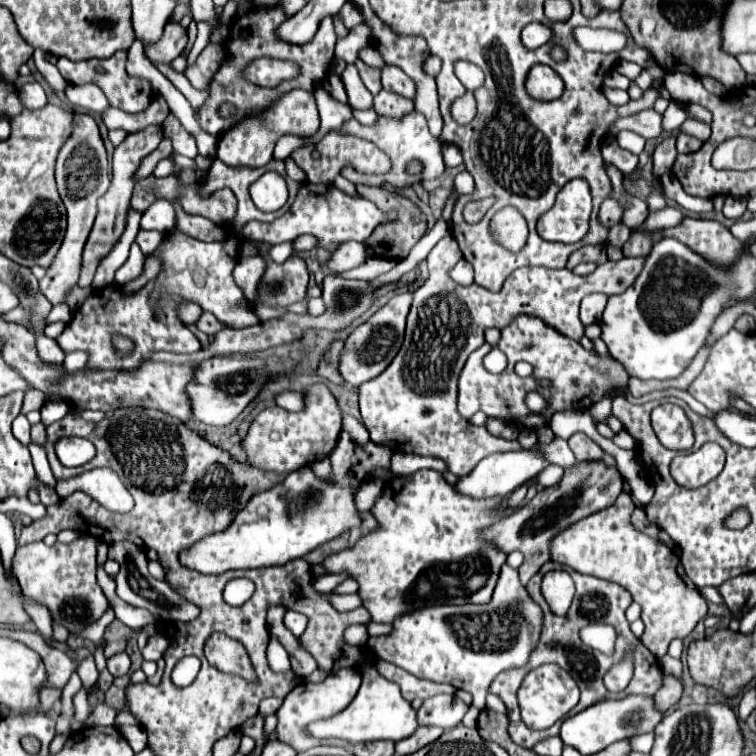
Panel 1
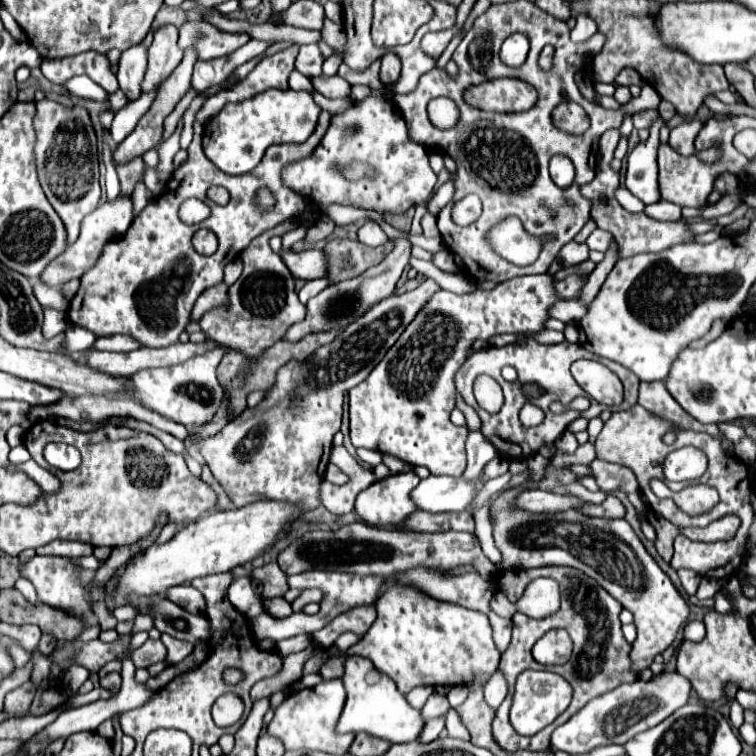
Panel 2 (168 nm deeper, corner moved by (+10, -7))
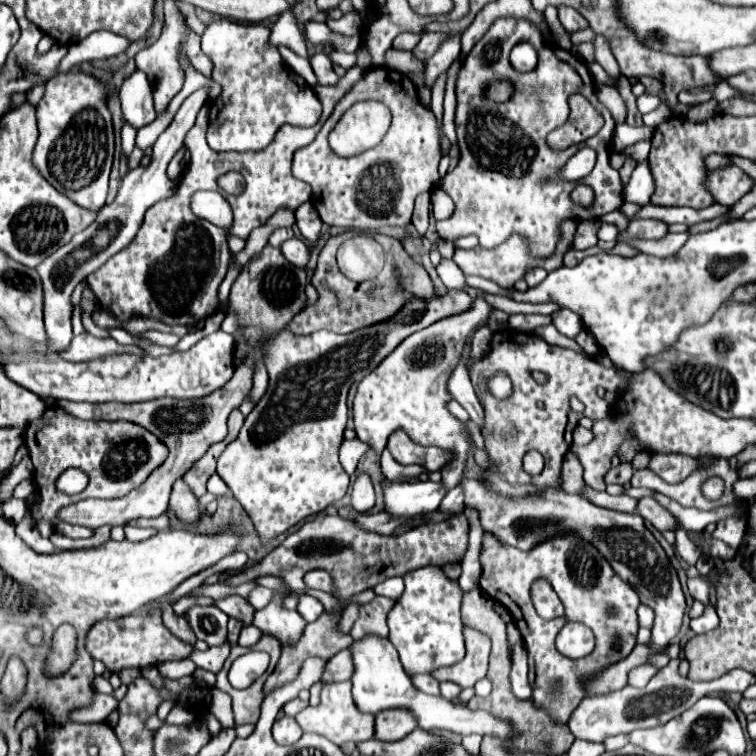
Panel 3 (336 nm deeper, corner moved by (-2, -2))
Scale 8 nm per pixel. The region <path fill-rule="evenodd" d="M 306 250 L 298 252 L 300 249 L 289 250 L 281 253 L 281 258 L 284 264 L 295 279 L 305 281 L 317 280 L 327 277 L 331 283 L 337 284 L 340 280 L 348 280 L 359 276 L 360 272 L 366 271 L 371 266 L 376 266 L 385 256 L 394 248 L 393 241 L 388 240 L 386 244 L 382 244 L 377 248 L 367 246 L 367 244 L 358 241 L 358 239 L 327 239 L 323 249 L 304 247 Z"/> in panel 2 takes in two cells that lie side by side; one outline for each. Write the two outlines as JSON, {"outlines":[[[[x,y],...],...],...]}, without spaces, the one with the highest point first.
{"outlines":[[[[327,239],[323,248],[328,253],[328,275],[331,283],[348,280],[359,276],[371,266],[376,266],[394,248],[393,241],[388,240],[377,248],[367,246],[358,239]]],[[[304,247],[306,250],[298,252],[300,249],[289,250],[281,253],[284,264],[295,279],[305,281],[317,280],[328,275],[328,253],[324,249]]]]}

